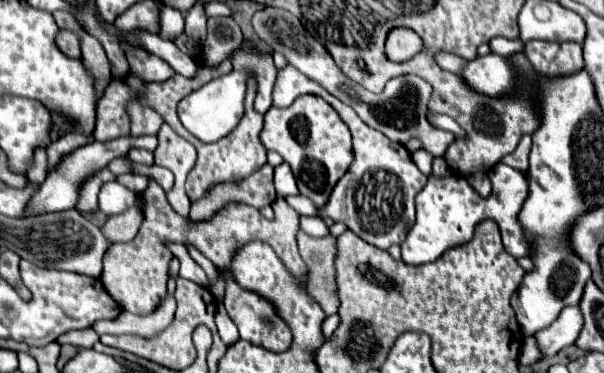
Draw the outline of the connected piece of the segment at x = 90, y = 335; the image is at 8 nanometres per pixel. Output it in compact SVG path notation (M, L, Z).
M81 329L81 331L69 331L69 333L63 333L57 343L59 345L77 345L77 347L83 347L83 349L89 349L91 345L95 345L99 341L99 335L93 331L93 329Z

